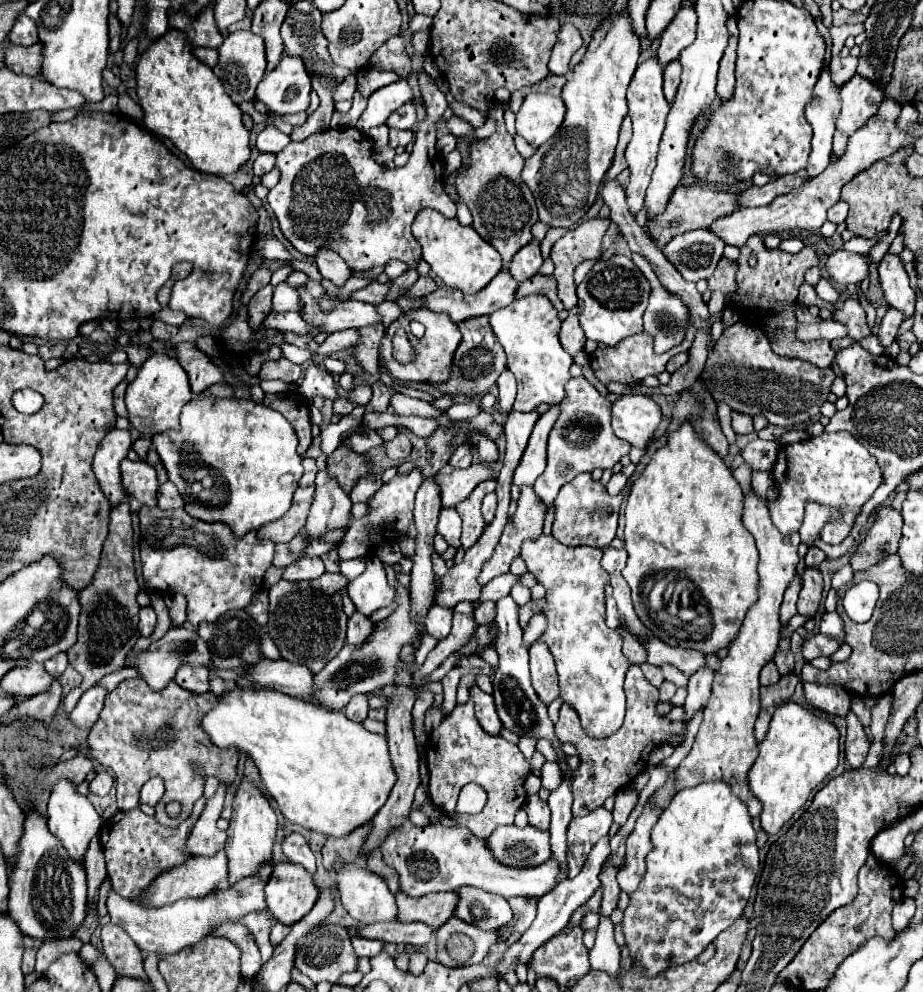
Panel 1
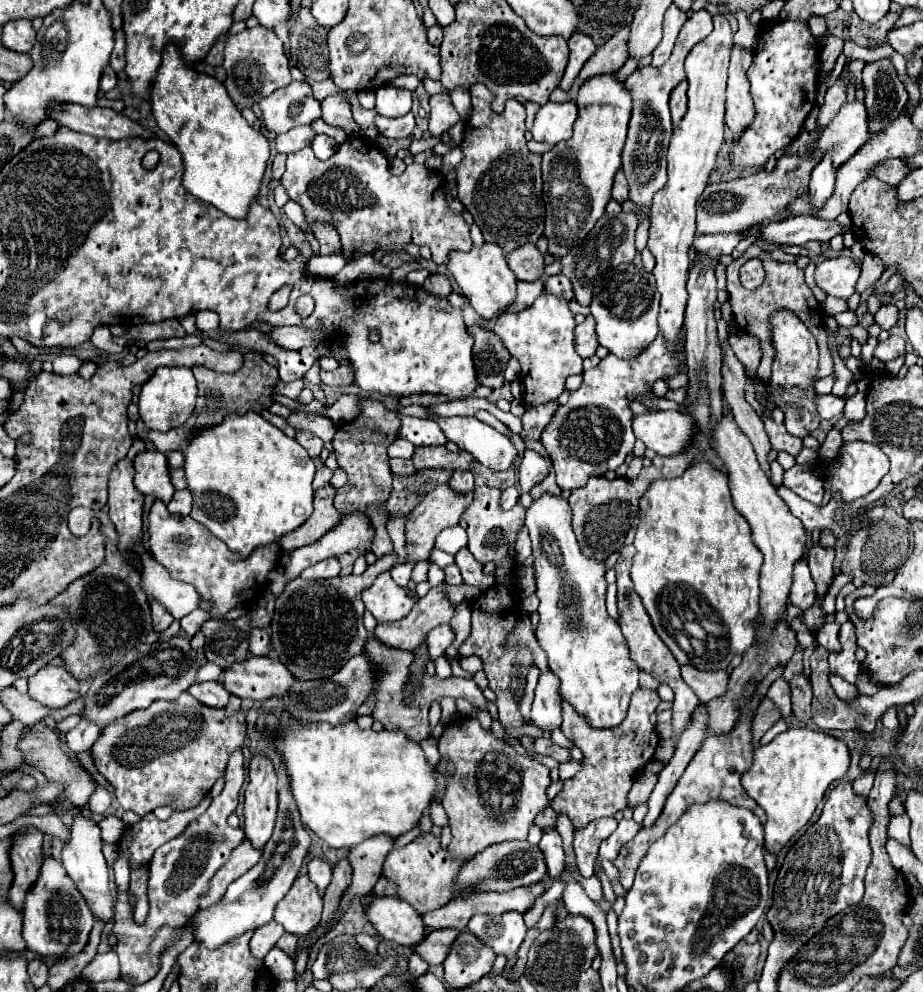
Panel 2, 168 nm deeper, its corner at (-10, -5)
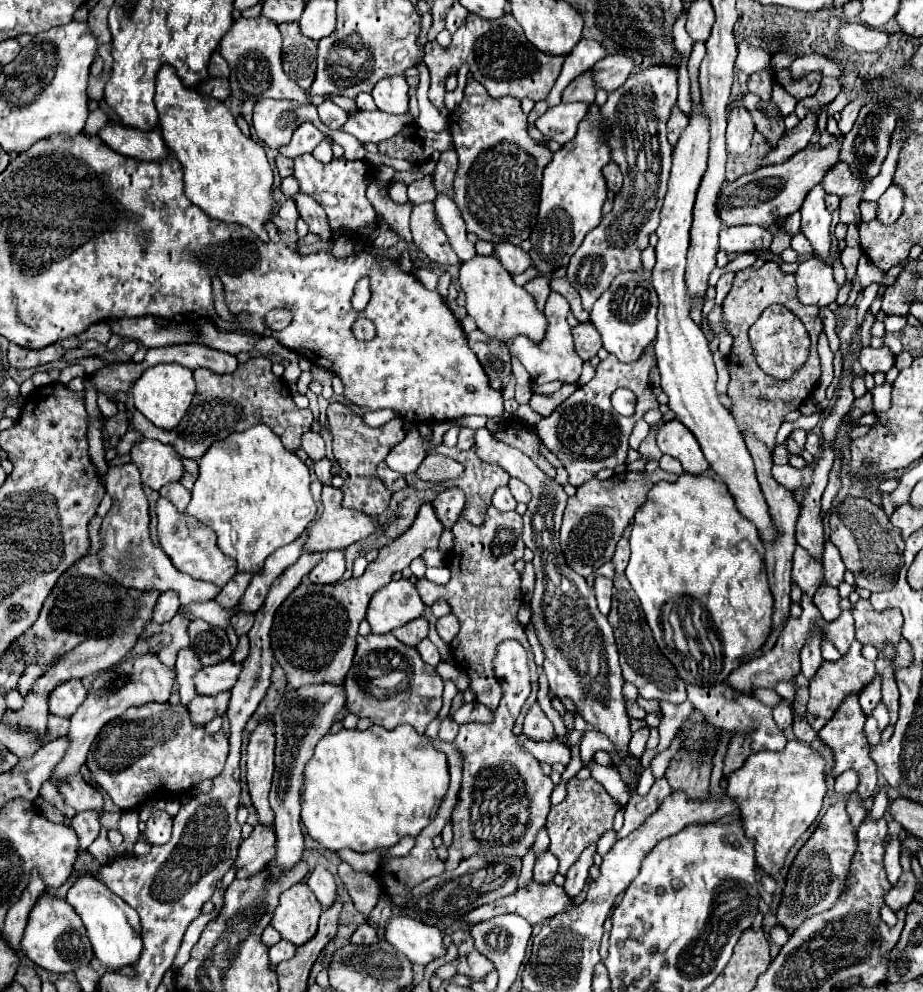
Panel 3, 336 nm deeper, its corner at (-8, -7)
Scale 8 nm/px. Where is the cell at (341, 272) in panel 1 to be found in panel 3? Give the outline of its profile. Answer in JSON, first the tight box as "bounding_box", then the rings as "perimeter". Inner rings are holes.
{"bounding_box":[294,191,330,241],"perimeter":[[[298,191],[294,197],[294,203],[296,203],[296,209],[300,213],[300,217],[308,223],[310,231],[316,233],[322,241],[328,241],[330,239],[330,227],[328,227],[328,219],[326,219],[326,213],[324,209],[316,203],[314,197]]]}

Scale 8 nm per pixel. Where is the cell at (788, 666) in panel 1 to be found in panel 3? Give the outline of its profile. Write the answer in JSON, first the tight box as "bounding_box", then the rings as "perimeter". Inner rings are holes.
{"bounding_box":[792,715,816,743],"perimeter":[[[800,715],[794,717],[792,727],[794,727],[794,735],[796,735],[798,741],[802,741],[802,743],[812,743],[812,741],[816,739],[816,731],[814,731],[814,729],[808,725],[808,721],[806,721],[804,717],[800,717]]]}

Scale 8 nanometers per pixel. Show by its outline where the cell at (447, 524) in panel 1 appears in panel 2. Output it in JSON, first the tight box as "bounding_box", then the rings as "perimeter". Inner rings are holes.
{"bounding_box":[454,547,496,591],"perimeter":[[[466,547],[460,549],[460,551],[454,555],[454,559],[456,559],[456,565],[458,565],[460,571],[462,571],[464,583],[474,585],[474,587],[480,587],[482,591],[494,587],[496,581],[490,579],[490,577],[486,577],[486,575],[482,575],[482,563],[478,563]]]}

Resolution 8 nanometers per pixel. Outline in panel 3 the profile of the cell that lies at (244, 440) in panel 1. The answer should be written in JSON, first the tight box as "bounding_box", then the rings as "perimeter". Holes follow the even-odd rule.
{"bounding_box":[186,425,316,573],"perimeter":[[[266,425],[218,441],[204,453],[198,467],[200,475],[186,511],[216,531],[218,547],[236,559],[240,573],[258,573],[266,557],[298,539],[316,515],[308,467],[294,453],[288,453]]]}

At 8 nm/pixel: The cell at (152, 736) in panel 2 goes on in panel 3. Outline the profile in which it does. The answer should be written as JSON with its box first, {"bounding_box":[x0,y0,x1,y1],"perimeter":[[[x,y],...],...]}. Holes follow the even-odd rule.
{"bounding_box":[86,703,228,809],"perimeter":[[[146,703],[142,707],[130,707],[120,717],[108,721],[94,743],[90,745],[86,765],[92,773],[92,779],[112,797],[112,801],[122,809],[138,807],[144,801],[154,799],[166,799],[168,791],[164,783],[176,783],[176,798],[178,794],[192,788],[191,784],[198,784],[204,779],[214,779],[222,773],[224,763],[228,757],[228,737],[218,731],[214,735],[208,735],[204,729],[196,729],[190,723],[188,709],[182,705],[170,705],[170,703]]]}

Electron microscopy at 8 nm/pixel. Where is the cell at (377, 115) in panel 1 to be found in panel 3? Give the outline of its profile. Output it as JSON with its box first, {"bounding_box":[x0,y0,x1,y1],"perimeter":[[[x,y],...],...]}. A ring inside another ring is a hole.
{"bounding_box":[372,75,408,115],"perimeter":[[[394,75],[378,81],[372,89],[372,97],[380,111],[390,115],[402,115],[408,111],[408,83],[404,75]]]}

